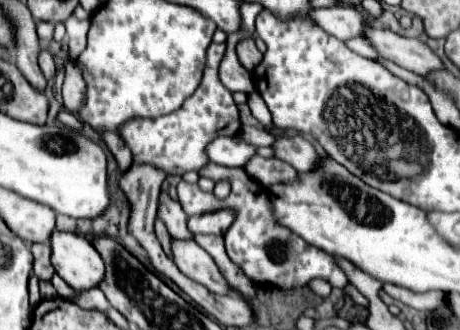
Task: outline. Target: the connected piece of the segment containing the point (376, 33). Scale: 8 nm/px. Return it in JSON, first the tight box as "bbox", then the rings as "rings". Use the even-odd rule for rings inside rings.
{"bbox":[365,28,443,74],"rings":[[[369,28],[369,34],[365,34],[365,38],[371,42],[381,58],[387,58],[415,74],[429,74],[443,68],[441,60],[431,52],[431,48],[419,40],[377,28]]]}

